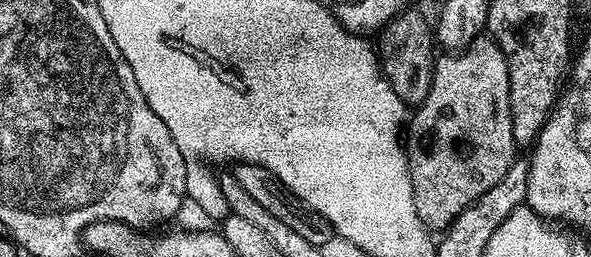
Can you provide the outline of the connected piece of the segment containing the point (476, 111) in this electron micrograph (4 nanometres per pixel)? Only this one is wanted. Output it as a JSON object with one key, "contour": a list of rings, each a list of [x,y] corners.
{"contour":[[[478,36],[472,39],[467,46],[458,52],[443,52],[434,59],[433,73],[429,85],[426,87],[427,95],[419,106],[419,111],[411,118],[411,127],[405,137],[405,153],[407,156],[407,172],[411,176],[411,199],[415,201],[415,212],[424,227],[428,231],[446,231],[447,227],[467,206],[471,206],[489,188],[493,188],[498,182],[502,182],[509,172],[512,162],[516,161],[515,138],[511,124],[511,74],[507,70],[507,55],[503,53],[503,47],[494,37]]]}

